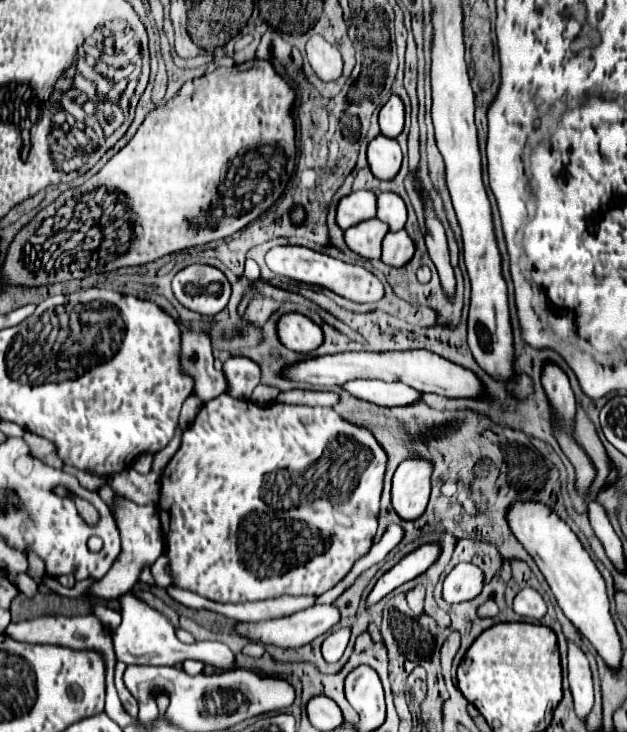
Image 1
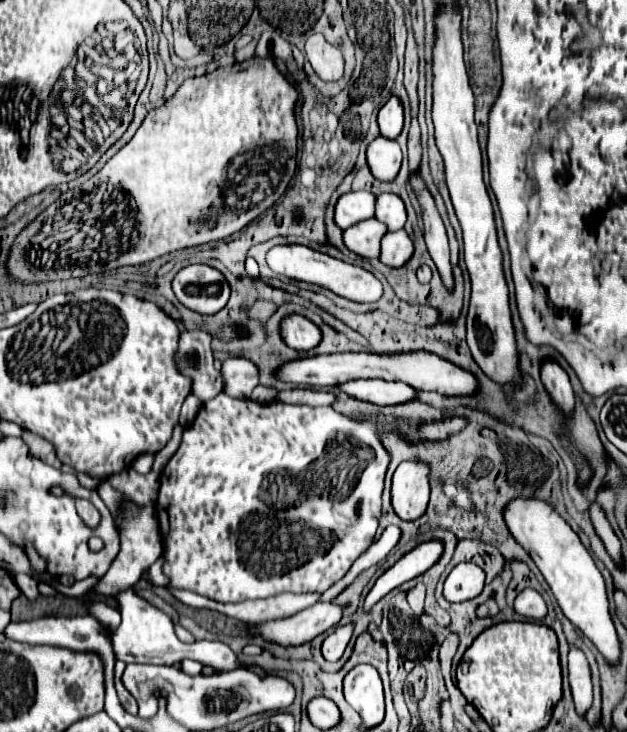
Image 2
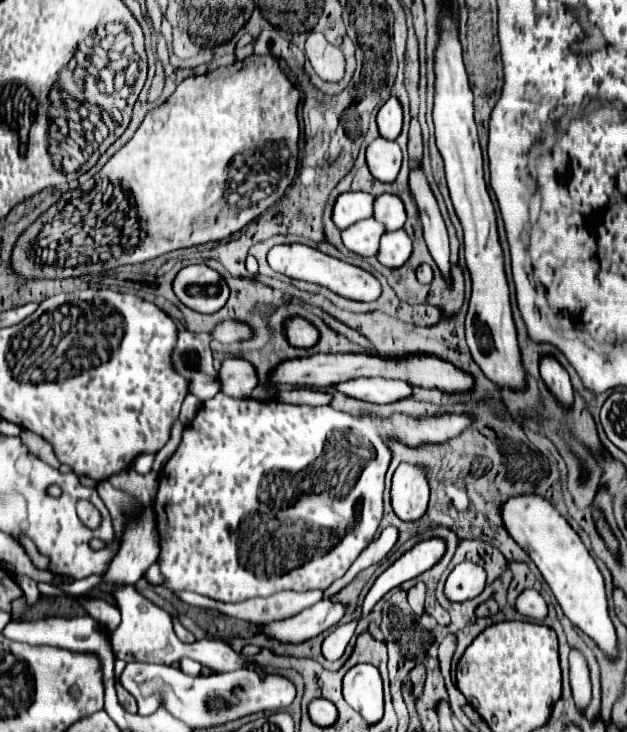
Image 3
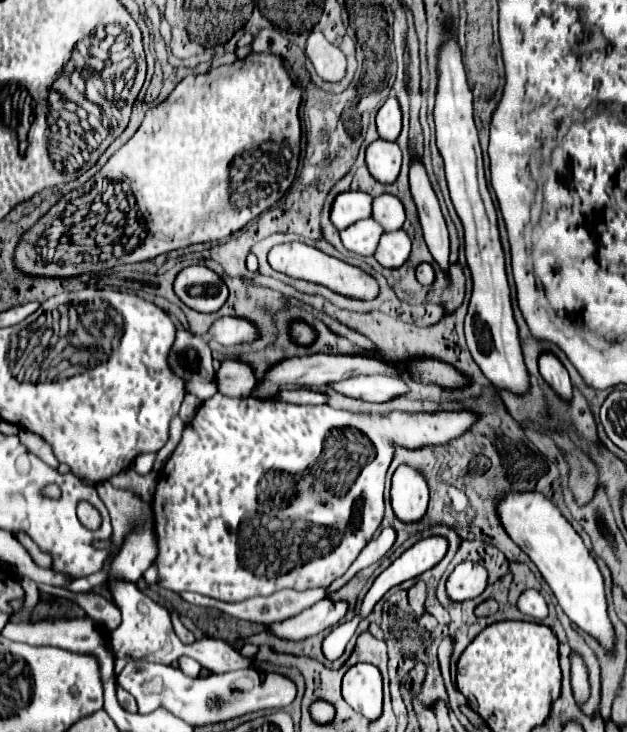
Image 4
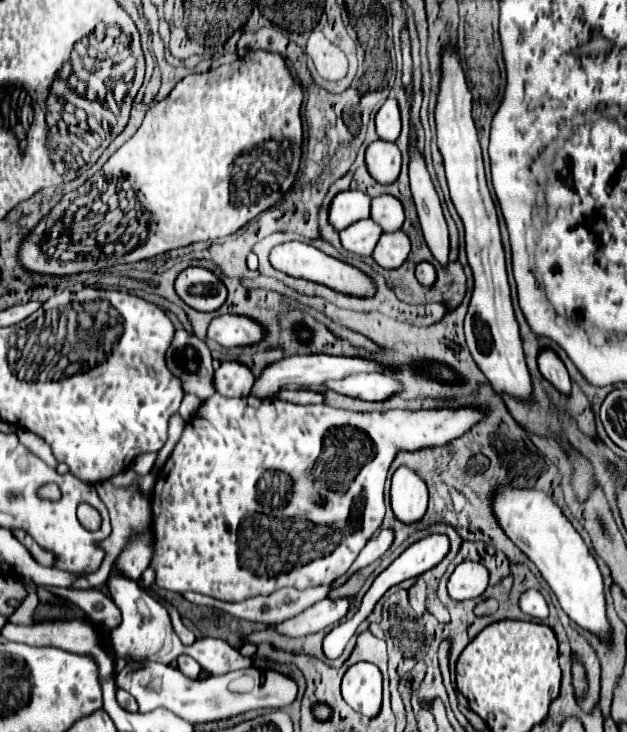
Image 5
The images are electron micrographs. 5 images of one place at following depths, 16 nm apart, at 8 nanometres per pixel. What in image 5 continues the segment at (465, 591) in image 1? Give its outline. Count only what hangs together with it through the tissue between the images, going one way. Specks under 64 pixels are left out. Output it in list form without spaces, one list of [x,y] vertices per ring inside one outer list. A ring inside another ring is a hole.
[[[462,562],[448,580],[448,594],[454,600],[478,598],[488,588],[488,570],[480,562]]]

